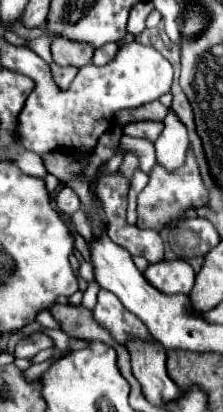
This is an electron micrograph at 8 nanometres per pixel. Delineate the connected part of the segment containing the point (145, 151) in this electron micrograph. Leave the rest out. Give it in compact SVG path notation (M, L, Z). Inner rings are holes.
M122 135L120 137L120 145L124 151L134 153L140 161L140 169L150 173L152 165L156 163L156 153L154 153L154 143L142 137L130 137L130 135Z

